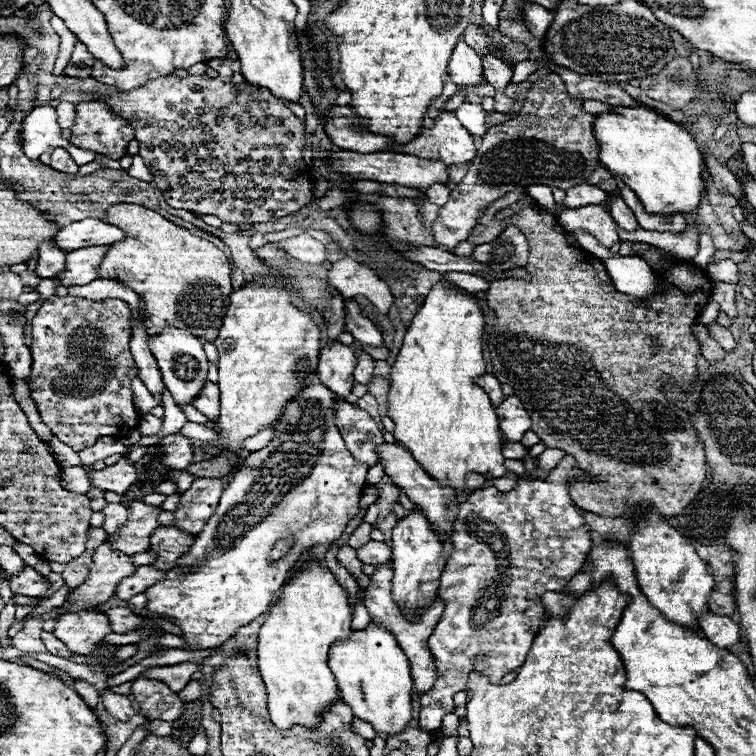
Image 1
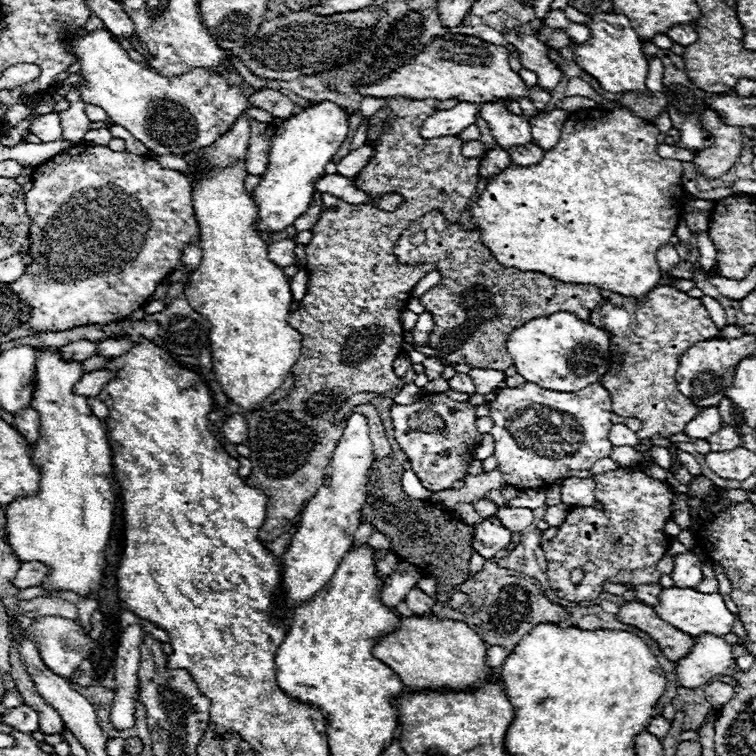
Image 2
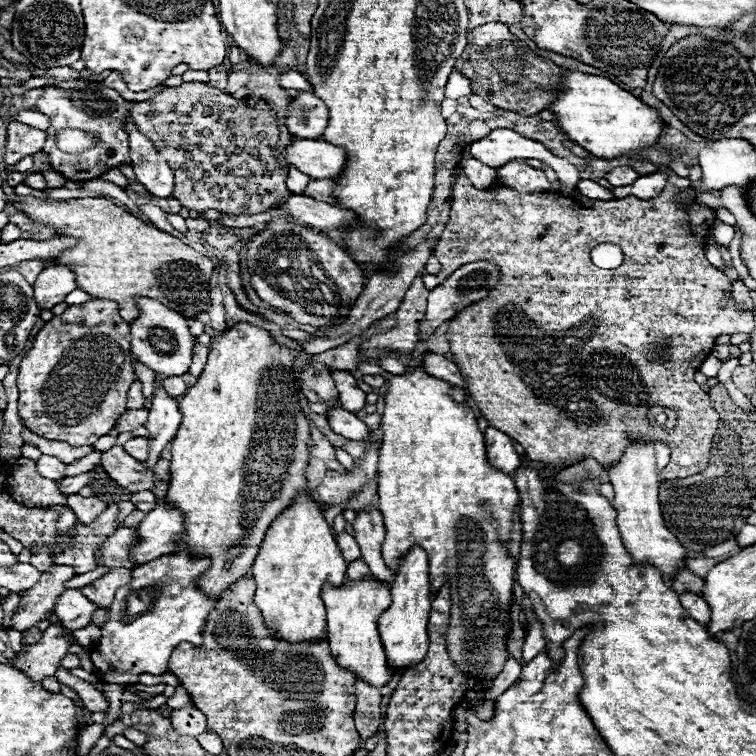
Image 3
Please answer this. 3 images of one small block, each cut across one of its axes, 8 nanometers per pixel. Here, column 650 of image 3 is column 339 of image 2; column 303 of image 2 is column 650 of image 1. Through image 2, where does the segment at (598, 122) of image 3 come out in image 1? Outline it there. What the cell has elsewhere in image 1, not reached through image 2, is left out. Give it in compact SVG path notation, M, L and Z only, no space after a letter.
M616 106L614 112L606 112L606 114L596 116L594 132L596 132L596 138L600 140L600 162L602 162L602 166L634 190L634 194L640 198L640 202L648 214L670 216L674 212L692 214L698 210L700 200L704 196L706 164L704 164L702 152L698 150L694 138L680 124L648 110L646 106L642 106L642 108L620 108L620 106Z

